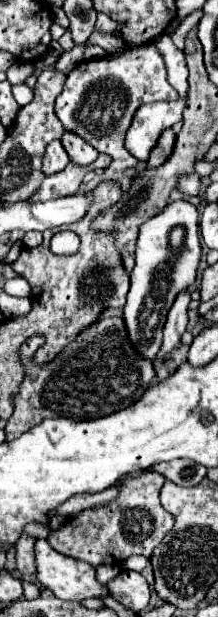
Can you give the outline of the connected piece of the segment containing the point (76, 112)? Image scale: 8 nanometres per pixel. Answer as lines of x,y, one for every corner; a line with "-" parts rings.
153,43
135,47
135,51
111,53
101,59
81,61
69,75
65,89
57,97
57,117
65,129
77,133
91,143
99,153
113,157
113,163
103,171
103,179
115,179
123,171
133,169
139,161
125,149
123,137
131,125
133,113
143,103
161,99
177,99
177,91
167,81
165,63

